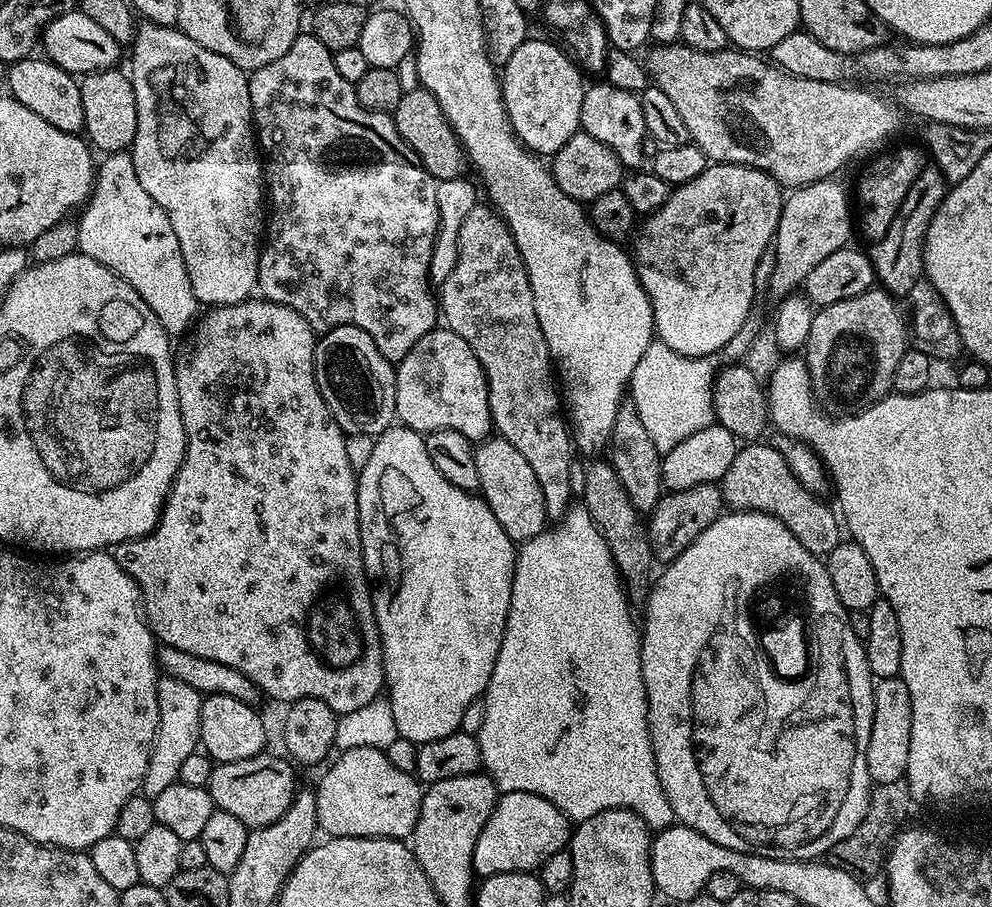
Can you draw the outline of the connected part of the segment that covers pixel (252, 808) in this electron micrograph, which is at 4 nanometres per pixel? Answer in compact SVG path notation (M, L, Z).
M268 755L242 758L238 762L217 763L210 774L207 789L213 805L221 812L234 814L234 818L238 818L238 822L250 830L278 822L278 818L290 810L292 799L298 791L296 776L292 773L293 765L283 755Z

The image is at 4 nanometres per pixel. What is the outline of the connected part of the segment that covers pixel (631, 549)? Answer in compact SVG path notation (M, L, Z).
M600 462L591 463L594 465L587 470L584 476L583 507L590 514L591 520L598 526L599 532L606 538L607 545L610 546L611 557L614 558L616 568L629 591L634 594L640 591L643 593L649 583L650 568L652 564L654 565L652 547L647 538L647 529L641 521L638 522L639 513L630 502L629 495L622 487L622 482L618 481L617 472L612 468L611 463L596 463Z

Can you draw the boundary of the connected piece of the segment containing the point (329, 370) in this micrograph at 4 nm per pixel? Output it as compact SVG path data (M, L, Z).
M343 324L316 341L316 381L326 406L349 437L375 438L393 427L396 414L396 369L374 346L366 330Z

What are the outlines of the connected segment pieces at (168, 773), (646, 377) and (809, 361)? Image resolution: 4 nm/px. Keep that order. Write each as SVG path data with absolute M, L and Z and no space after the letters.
M171 674L161 675L157 679L156 693L160 725L148 757L148 769L142 789L143 795L149 798L155 798L158 794L162 794L162 790L166 790L166 786L177 783L184 759L201 747L200 723L204 696L198 690L194 690L194 686L186 686L186 682L182 682L177 676Z
M659 338L646 346L646 354L634 366L630 385L630 403L638 410L638 418L646 426L650 439L660 453L674 450L678 442L686 442L690 434L706 430L716 415L712 405L712 386L718 371L716 356L687 356L670 350Z
M873 286L854 298L825 304L815 313L809 336L802 347L802 359L808 367L812 391L821 401L849 404L849 409L859 410L878 402L893 391L894 370L898 370L898 362L906 351L906 320L902 312L900 317L896 304L897 301L883 288Z

